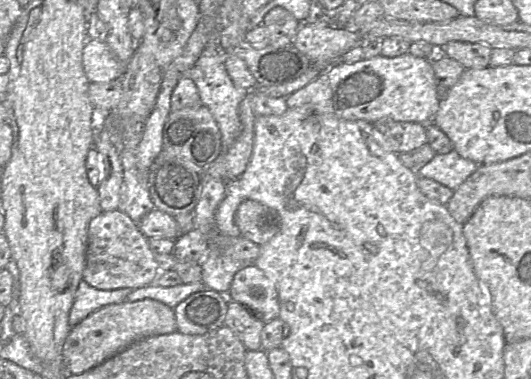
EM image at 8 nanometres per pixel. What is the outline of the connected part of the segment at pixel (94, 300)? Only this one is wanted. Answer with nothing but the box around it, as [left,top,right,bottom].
[68,279,131,328]

